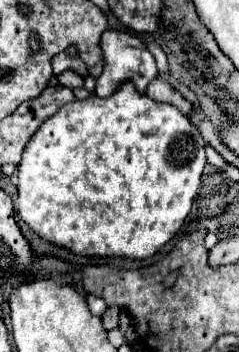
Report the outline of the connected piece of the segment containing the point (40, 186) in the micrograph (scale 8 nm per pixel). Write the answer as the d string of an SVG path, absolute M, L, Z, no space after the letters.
M124 84L108 98L94 96L64 104L38 128L18 164L18 214L42 240L78 256L144 260L182 228L198 194L204 166L204 140L190 120L178 108L158 104L140 96L132 84Z

